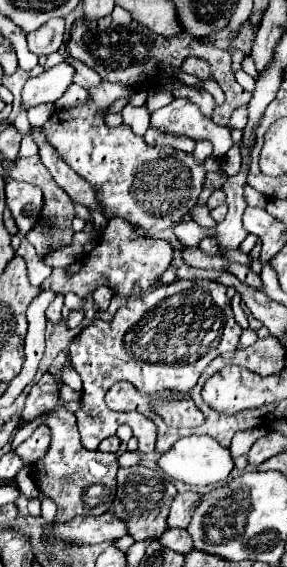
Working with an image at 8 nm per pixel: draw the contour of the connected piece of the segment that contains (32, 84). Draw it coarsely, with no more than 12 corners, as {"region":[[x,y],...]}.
{"region":[[66,62],[30,78],[22,106],[56,102],[72,84]]}

